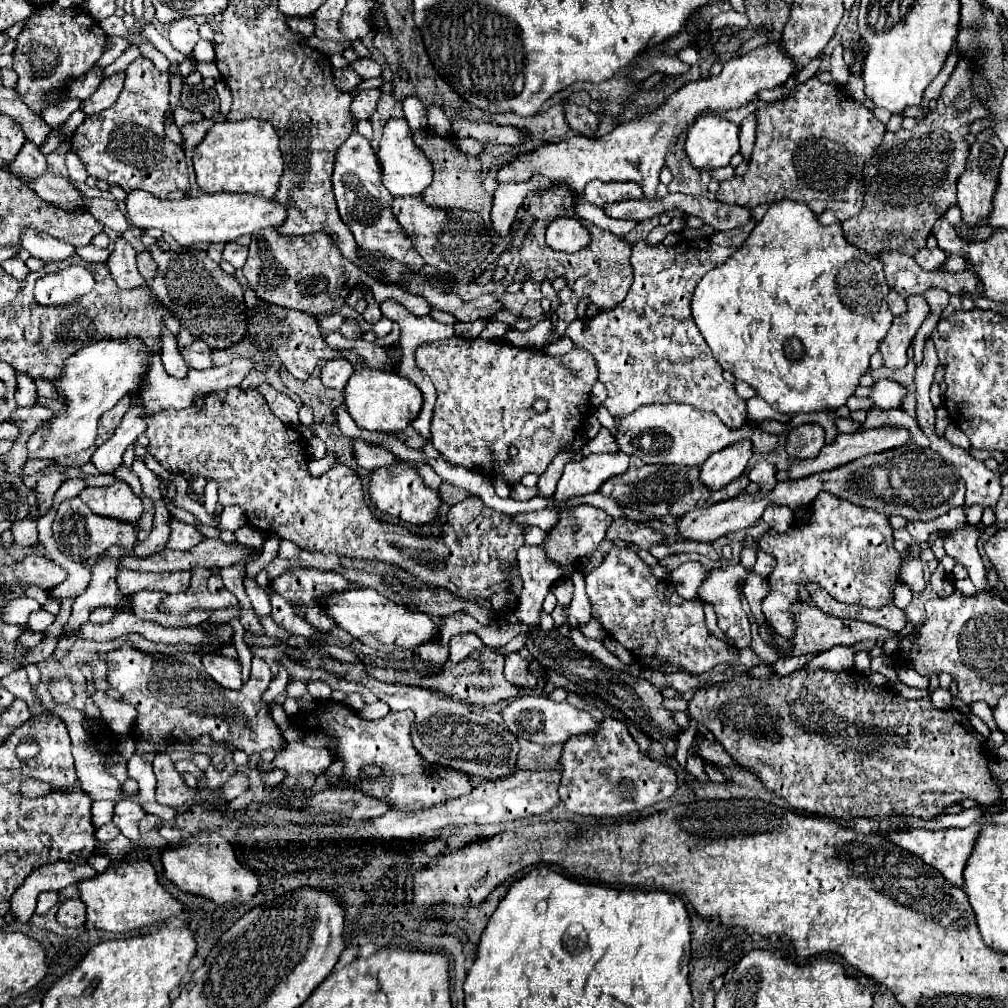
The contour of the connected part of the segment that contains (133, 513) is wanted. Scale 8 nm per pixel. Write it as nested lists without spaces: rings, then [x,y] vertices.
[[[116,482],[104,488],[84,488],[78,498],[92,508],[94,514],[136,524],[142,514],[142,500],[126,482]]]

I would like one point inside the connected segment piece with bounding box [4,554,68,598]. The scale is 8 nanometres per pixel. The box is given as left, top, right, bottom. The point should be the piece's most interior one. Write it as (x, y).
(36, 569)

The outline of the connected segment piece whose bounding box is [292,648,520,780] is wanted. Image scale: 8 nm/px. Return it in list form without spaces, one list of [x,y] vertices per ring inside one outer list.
[[[294,648],[294,658],[306,660],[312,668],[322,666],[336,672],[338,676],[346,676],[348,680],[358,680],[366,688],[370,688],[382,702],[390,706],[390,710],[412,710],[416,714],[412,742],[418,752],[432,764],[442,764],[460,772],[466,772],[480,780],[496,780],[514,774],[520,744],[512,732],[508,732],[502,724],[494,722],[492,716],[500,716],[502,704],[490,706],[472,706],[466,700],[454,700],[448,696],[434,696],[426,688],[410,686],[410,684],[384,684],[366,674],[362,664],[346,664],[330,658],[324,650],[314,648]]]

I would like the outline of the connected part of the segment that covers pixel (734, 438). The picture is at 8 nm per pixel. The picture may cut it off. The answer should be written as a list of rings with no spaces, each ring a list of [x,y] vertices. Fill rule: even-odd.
[[[650,404],[638,408],[638,412],[622,418],[618,422],[616,442],[622,452],[638,456],[642,462],[654,464],[682,464],[682,466],[702,466],[712,452],[720,452],[730,444],[750,440],[752,452],[766,456],[780,446],[776,434],[762,432],[756,424],[746,422],[742,428],[728,428],[714,412],[696,410],[686,404]]]

